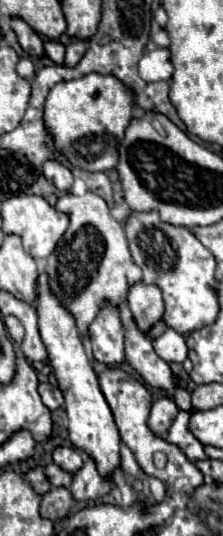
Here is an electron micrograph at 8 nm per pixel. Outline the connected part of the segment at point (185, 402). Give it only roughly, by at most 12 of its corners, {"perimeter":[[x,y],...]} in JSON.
{"perimeter":[[120,306],[126,362],[146,384],[168,392],[186,412],[190,394],[178,386],[168,362]]}

